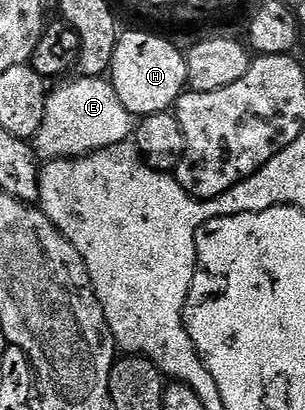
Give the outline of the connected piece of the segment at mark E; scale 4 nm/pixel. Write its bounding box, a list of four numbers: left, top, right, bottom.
[34,76,134,161]

